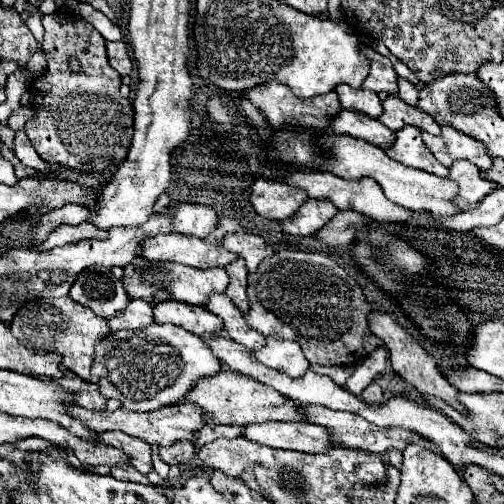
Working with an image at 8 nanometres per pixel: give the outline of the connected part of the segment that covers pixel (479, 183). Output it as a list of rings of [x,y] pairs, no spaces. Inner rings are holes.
[[[466,160],[454,162],[454,166],[450,168],[450,180],[454,180],[460,186],[458,192],[460,210],[474,210],[480,204],[480,200],[496,188],[494,182],[482,178],[478,166]]]

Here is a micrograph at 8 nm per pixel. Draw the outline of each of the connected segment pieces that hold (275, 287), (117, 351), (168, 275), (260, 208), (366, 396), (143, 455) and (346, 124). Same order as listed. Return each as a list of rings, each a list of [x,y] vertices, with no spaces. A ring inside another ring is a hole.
[[[276,252],[254,274],[248,274],[248,298],[250,312],[244,314],[246,322],[264,336],[300,342],[310,364],[358,366],[382,346],[382,340],[370,332],[370,306],[360,286],[326,254]]]
[[[150,324],[138,332],[112,332],[110,338],[98,342],[94,358],[94,376],[98,376],[100,394],[120,400],[126,410],[158,410],[170,406],[186,396],[200,378],[214,376],[220,370],[222,362],[200,336],[172,324]]]
[[[134,258],[126,268],[122,276],[122,284],[126,294],[134,300],[146,300],[150,304],[160,304],[162,300],[180,300],[192,306],[204,306],[208,302],[208,296],[212,292],[224,292],[228,286],[228,274],[224,268],[210,268],[210,270],[198,270],[184,264],[172,264],[172,262],[148,262],[144,258]]]
[[[258,178],[250,196],[252,208],[270,220],[286,220],[290,214],[296,214],[302,202],[306,202],[306,192],[294,186],[288,186],[278,180]]]
[[[370,382],[370,384],[362,390],[360,396],[362,396],[362,400],[368,402],[368,404],[382,404],[382,402],[386,402],[384,392],[382,392],[382,388],[378,386],[378,382]]]
[[[102,432],[102,442],[108,444],[108,446],[114,446],[114,448],[120,448],[124,450],[126,454],[130,454],[132,458],[132,466],[142,472],[142,474],[148,474],[152,472],[152,460],[150,460],[150,444],[140,440],[140,438],[134,438],[134,436],[128,436],[124,432]]]
[[[342,110],[342,114],[338,114],[338,118],[330,122],[330,126],[336,134],[348,134],[352,138],[366,140],[378,148],[388,148],[396,140],[396,132],[386,128],[380,120],[370,120],[366,118],[366,114],[358,112]]]

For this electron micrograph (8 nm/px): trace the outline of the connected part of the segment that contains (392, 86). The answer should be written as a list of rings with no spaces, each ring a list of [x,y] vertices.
[[[362,46],[362,52],[370,58],[370,62],[372,62],[372,66],[370,66],[370,74],[366,76],[366,80],[364,80],[364,88],[368,88],[368,90],[374,90],[374,92],[388,92],[388,94],[398,94],[398,84],[396,84],[396,80],[398,80],[398,76],[396,76],[396,72],[394,72],[394,68],[392,68],[392,62],[386,58],[386,56],[382,56],[382,54],[378,54],[378,52],[374,52],[372,48],[368,48],[368,46]]]

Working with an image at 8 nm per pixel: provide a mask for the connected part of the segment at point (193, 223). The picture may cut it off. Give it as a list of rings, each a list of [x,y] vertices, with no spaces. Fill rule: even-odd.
[[[182,204],[174,210],[172,232],[206,238],[216,230],[218,222],[220,218],[212,208],[202,204]]]

